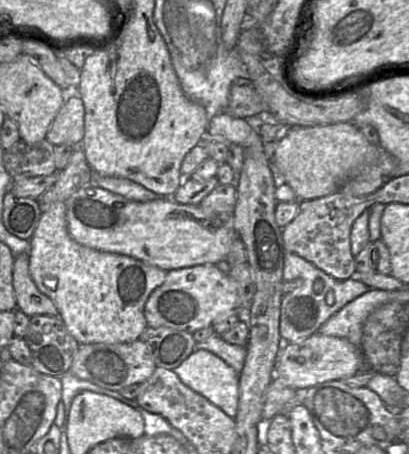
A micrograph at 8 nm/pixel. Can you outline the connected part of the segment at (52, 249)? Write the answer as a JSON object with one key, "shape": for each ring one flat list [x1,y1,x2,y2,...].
{"shape":[[55,202,41,213,29,242,29,272,32,280,39,291,54,302,59,317,79,344,130,343,140,339,148,327,144,315,146,301,151,292,164,283,166,271,129,256,98,251,77,243,68,232,63,202]]}

